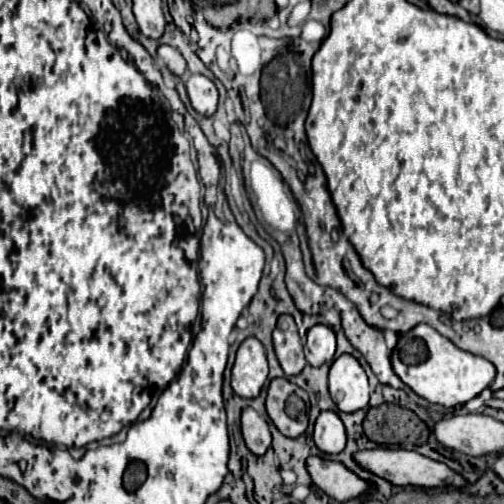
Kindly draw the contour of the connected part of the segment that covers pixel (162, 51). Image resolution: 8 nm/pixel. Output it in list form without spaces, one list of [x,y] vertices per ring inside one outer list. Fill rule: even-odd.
[[[160,46],[158,48],[158,56],[164,60],[164,64],[178,76],[178,78],[184,78],[186,72],[188,72],[188,66],[186,66],[186,60],[184,56],[172,48],[172,46]]]

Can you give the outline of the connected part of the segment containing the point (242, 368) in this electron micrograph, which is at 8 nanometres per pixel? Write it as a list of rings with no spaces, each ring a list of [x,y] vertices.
[[[246,338],[236,354],[232,368],[232,390],[246,400],[260,394],[268,378],[268,362],[264,356],[264,346],[256,338]]]

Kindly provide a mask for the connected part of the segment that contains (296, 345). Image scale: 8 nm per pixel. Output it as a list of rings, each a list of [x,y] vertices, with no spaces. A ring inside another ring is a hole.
[[[280,316],[274,330],[274,350],[286,376],[298,376],[304,370],[304,346],[300,342],[292,316]]]

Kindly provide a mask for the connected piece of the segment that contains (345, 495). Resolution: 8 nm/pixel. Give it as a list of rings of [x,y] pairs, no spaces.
[[[320,456],[308,458],[308,472],[310,472],[314,484],[338,502],[346,502],[346,500],[352,500],[358,496],[368,496],[376,490],[374,484],[358,478],[344,464],[324,460]]]

